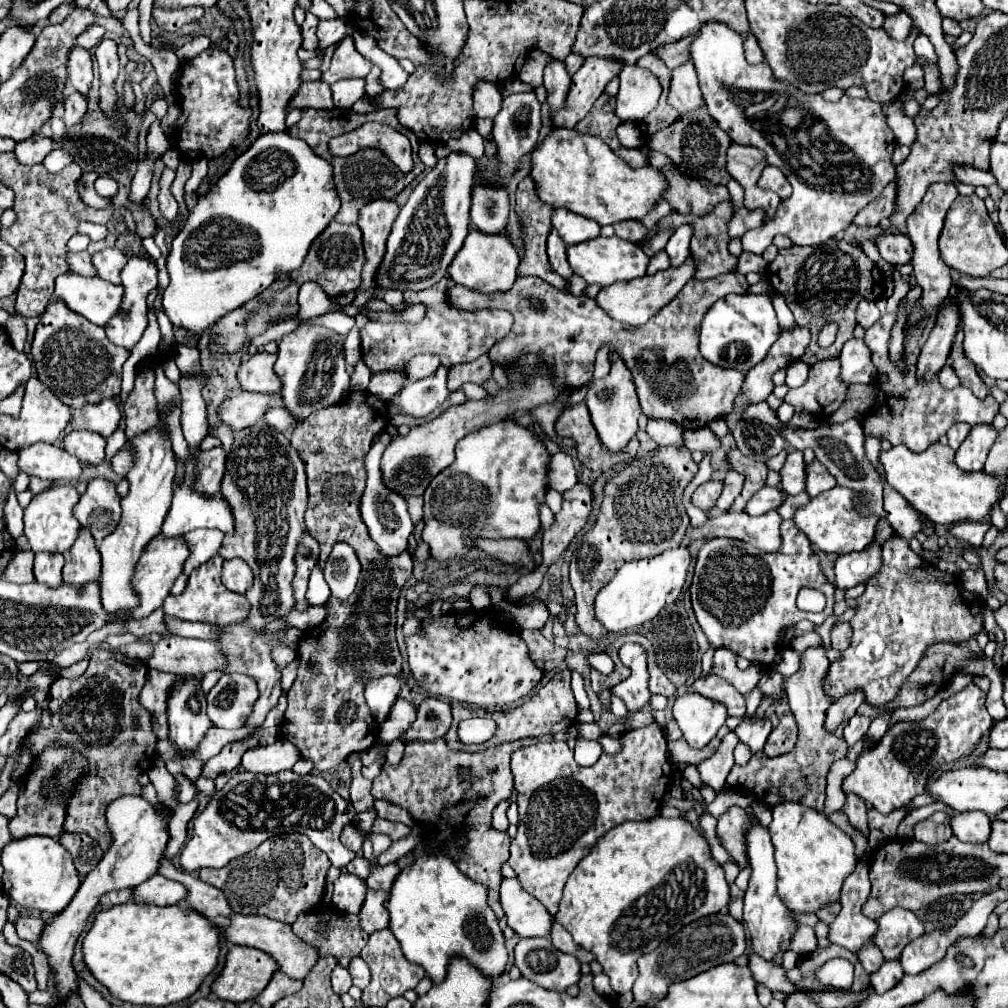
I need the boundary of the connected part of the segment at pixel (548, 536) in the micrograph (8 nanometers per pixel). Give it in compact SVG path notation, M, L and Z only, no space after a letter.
M577 483L571 491L563 493L563 509L555 515L554 524L543 533L542 539L542 557L543 569L547 569L553 561L559 559L561 551L571 543L571 539L585 527L589 515L593 509L593 487Z

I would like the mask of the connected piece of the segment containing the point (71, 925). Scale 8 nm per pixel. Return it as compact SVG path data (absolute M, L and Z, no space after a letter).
M127 795L127 797L115 799L107 807L107 823L113 833L111 849L103 855L101 863L83 879L83 883L81 883L77 895L73 897L73 901L69 903L69 907L65 907L65 911L61 911L53 921L47 923L47 927L39 939L41 949L49 955L49 965L57 973L55 981L61 985L61 999L65 999L71 989L77 989L75 971L71 967L73 947L75 947L77 937L85 929L89 915L99 905L99 897L113 889L137 887L143 881L147 881L151 875L155 875L157 867L159 867L159 859L165 853L165 843L169 839L165 823L155 813L155 807L149 801L145 801L143 797Z

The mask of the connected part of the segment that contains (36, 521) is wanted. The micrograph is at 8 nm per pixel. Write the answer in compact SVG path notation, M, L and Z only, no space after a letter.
M59 483L51 489L35 495L25 509L25 535L29 539L29 549L33 553L65 553L73 547L73 541L77 541L77 531L81 531L81 525L73 517L73 507L79 501L79 493L71 483Z

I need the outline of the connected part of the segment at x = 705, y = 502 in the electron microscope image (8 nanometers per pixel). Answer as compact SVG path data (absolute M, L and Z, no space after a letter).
M707 481L695 489L695 493L691 495L691 503L707 513L709 509L715 507L715 501L721 495L721 489L723 489L721 481Z

